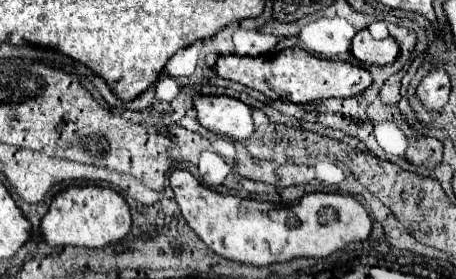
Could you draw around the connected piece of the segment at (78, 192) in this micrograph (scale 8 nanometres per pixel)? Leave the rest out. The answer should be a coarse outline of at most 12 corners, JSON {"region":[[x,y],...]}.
{"region":[[97,185],[54,195],[50,247],[101,248],[130,231],[120,193]]}

